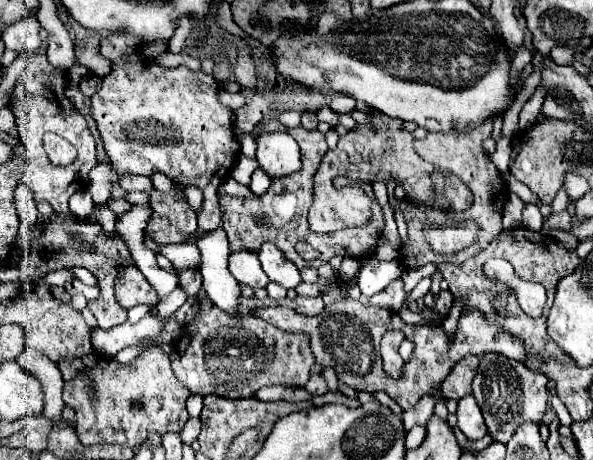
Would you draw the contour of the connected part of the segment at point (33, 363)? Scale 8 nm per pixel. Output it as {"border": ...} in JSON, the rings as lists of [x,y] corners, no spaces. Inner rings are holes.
{"border":[[[24,348],[22,356],[18,358],[18,364],[24,368],[26,374],[40,380],[40,384],[44,388],[44,396],[46,396],[44,416],[60,420],[62,418],[60,414],[64,410],[64,404],[62,404],[64,380],[58,372],[58,366],[48,356],[42,356],[42,352],[32,350],[32,348]]]}

